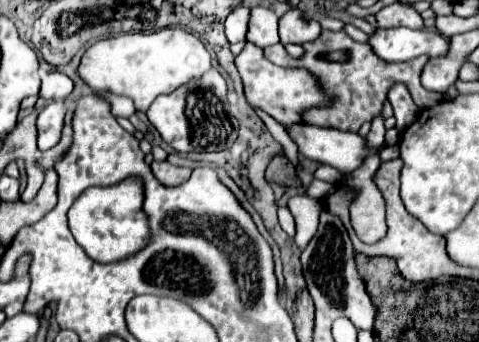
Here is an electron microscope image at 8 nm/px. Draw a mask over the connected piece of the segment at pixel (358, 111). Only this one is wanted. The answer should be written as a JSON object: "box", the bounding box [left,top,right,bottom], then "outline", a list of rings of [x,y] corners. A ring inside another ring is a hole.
{"box":[263,31,443,131],"outline":[[[321,31],[319,39],[303,43],[303,57],[293,59],[281,43],[265,47],[263,53],[265,57],[281,67],[303,67],[307,71],[311,71],[313,75],[319,77],[321,85],[325,87],[327,93],[335,95],[335,105],[329,109],[311,109],[303,115],[305,123],[311,125],[321,125],[321,127],[331,127],[331,129],[339,129],[339,131],[359,131],[359,127],[365,121],[371,121],[375,115],[381,113],[381,107],[385,103],[387,91],[391,89],[393,83],[403,81],[407,83],[413,101],[419,109],[425,107],[433,107],[437,105],[443,95],[441,93],[431,93],[425,91],[419,83],[419,75],[423,65],[427,63],[427,57],[417,57],[413,61],[405,61],[405,63],[385,63],[383,59],[379,59],[373,49],[369,45],[361,45],[357,41],[353,41],[345,31]]]}

